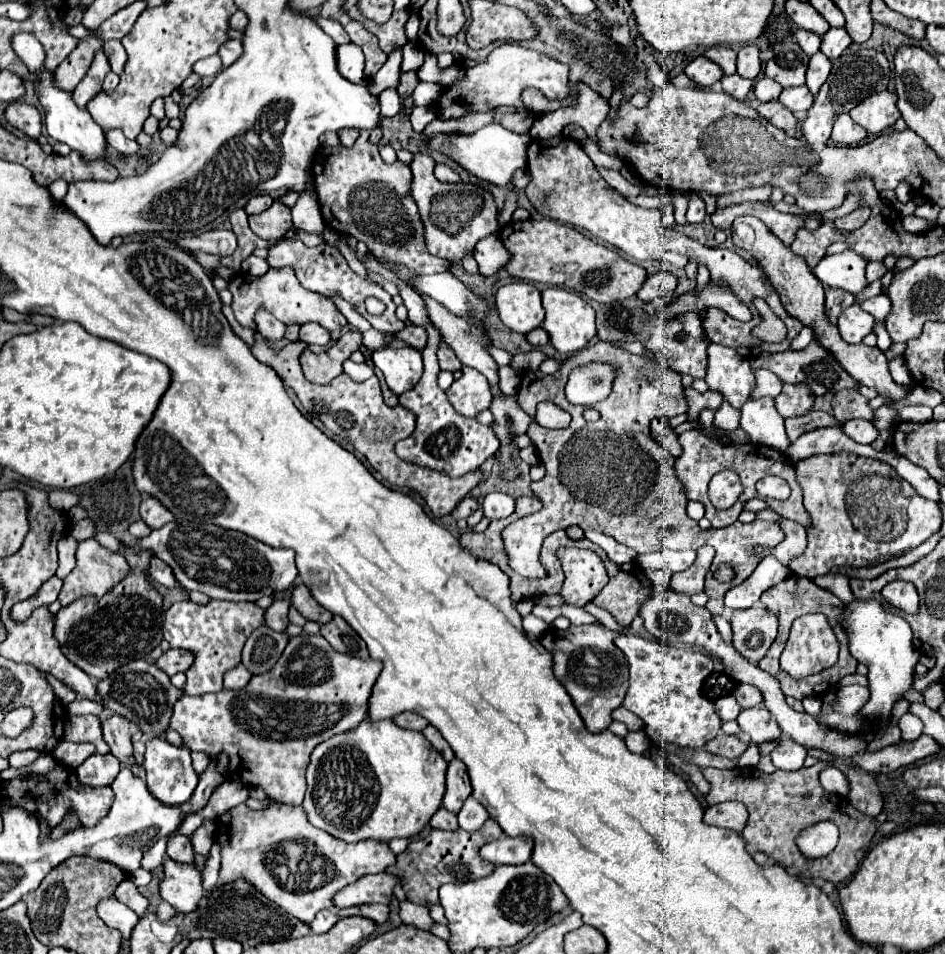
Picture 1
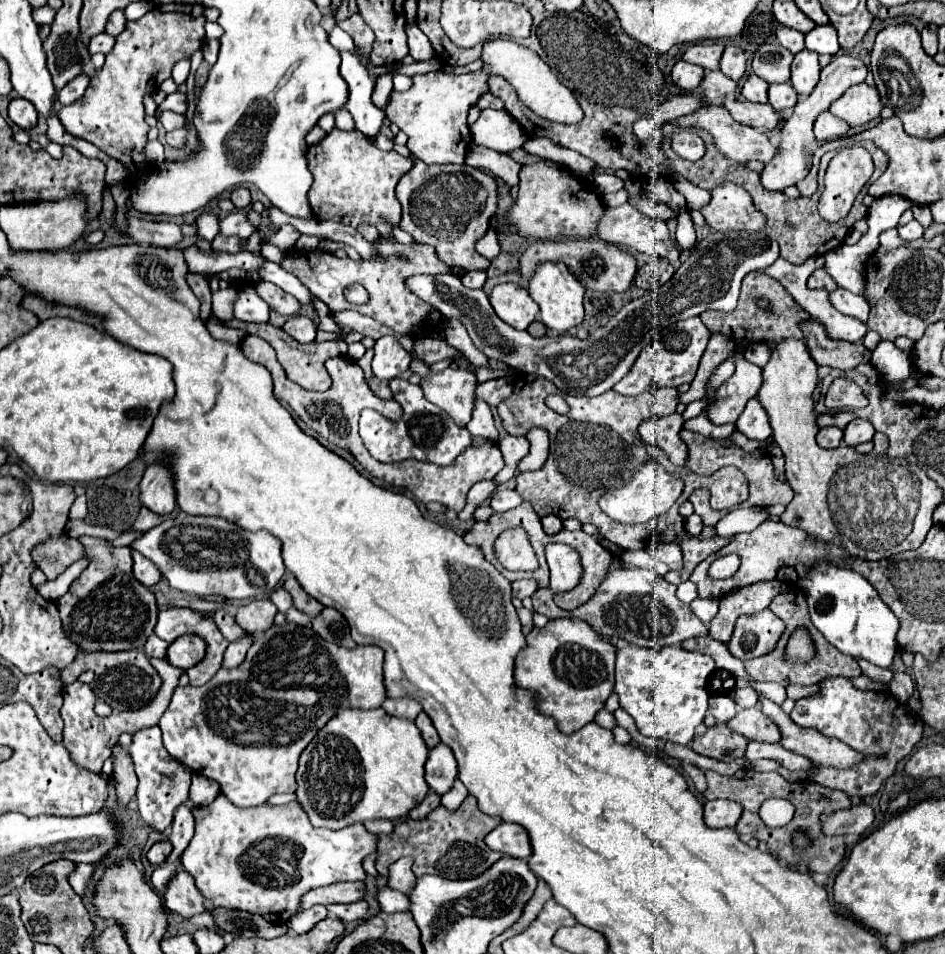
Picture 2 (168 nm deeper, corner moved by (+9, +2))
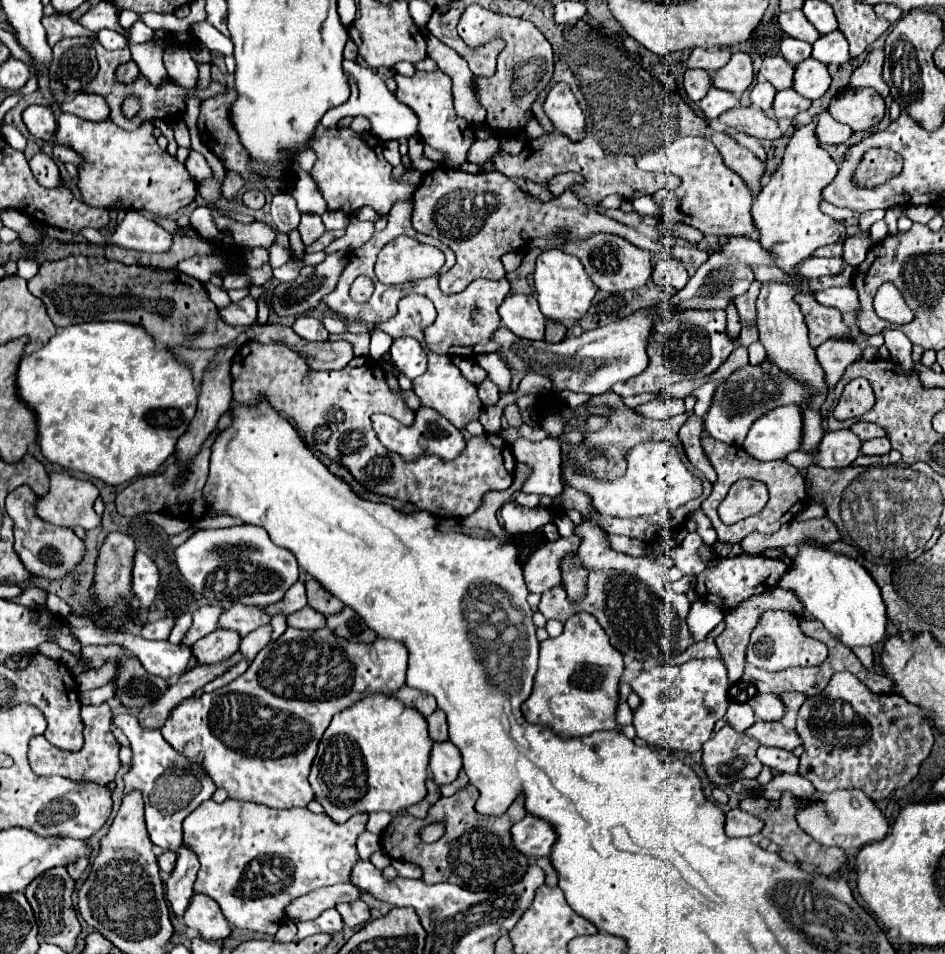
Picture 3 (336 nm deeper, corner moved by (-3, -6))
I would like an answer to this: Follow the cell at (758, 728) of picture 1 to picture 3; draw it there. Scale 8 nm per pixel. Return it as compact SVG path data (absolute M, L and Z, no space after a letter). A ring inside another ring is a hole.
M756 721L748 731L744 731L748 737L758 739L762 745L780 747L780 749L796 749L802 741L796 731L786 729L780 721Z

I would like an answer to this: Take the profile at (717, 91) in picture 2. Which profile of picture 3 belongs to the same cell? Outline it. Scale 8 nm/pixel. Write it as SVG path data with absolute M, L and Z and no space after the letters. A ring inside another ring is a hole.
M712 87L712 89L708 91L708 95L706 95L698 105L700 105L700 109L704 111L704 115L706 115L708 119L716 119L720 113L736 107L738 101L736 101L736 97L734 97L730 91L722 91L722 89Z

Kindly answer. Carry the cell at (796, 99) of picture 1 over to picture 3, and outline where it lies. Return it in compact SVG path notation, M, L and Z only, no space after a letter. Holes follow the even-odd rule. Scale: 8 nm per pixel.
M784 89L784 91L778 91L776 93L772 111L774 111L774 117L776 119L780 119L780 117L794 119L800 111L806 111L810 107L810 103L812 101L808 101L806 97L798 95L794 89Z

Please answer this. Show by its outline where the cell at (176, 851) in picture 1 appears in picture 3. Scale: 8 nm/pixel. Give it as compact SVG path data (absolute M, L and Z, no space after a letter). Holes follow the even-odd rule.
M164 851L164 853L158 857L158 865L160 865L160 869L166 871L166 873L170 873L170 871L174 869L176 857L178 857L178 855L176 855L174 851Z

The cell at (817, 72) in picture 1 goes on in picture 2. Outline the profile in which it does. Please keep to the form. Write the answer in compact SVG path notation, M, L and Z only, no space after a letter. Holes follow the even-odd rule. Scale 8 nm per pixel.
M804 49L794 55L790 83L798 95L810 95L818 83L818 75L820 75L820 65L818 65L818 55L814 51Z

